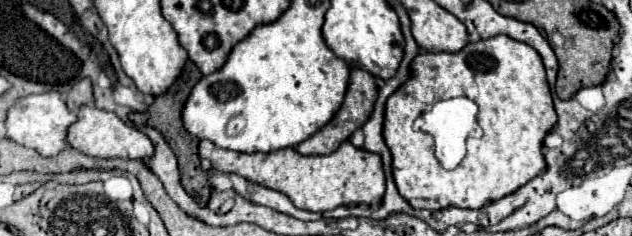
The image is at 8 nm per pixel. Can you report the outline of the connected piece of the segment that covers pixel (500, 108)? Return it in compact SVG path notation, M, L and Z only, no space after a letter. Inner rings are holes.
M494 36L490 40L480 40L478 44L470 44L458 54L432 54L420 52L412 64L410 80L388 98L386 114L384 114L384 140L392 152L392 174L402 198L408 200L412 208L426 210L442 210L448 206L456 208L482 208L490 202L496 202L518 188L522 188L532 178L540 176L546 170L546 162L542 156L542 142L546 134L556 126L558 116L552 106L552 94L546 80L546 70L540 54L524 44L516 42L510 36ZM466 96L474 104L478 104L478 124L482 126L482 138L472 136L466 140L466 158L460 162L456 170L444 170L434 156L434 140L422 132L414 132L414 120L434 102Z

